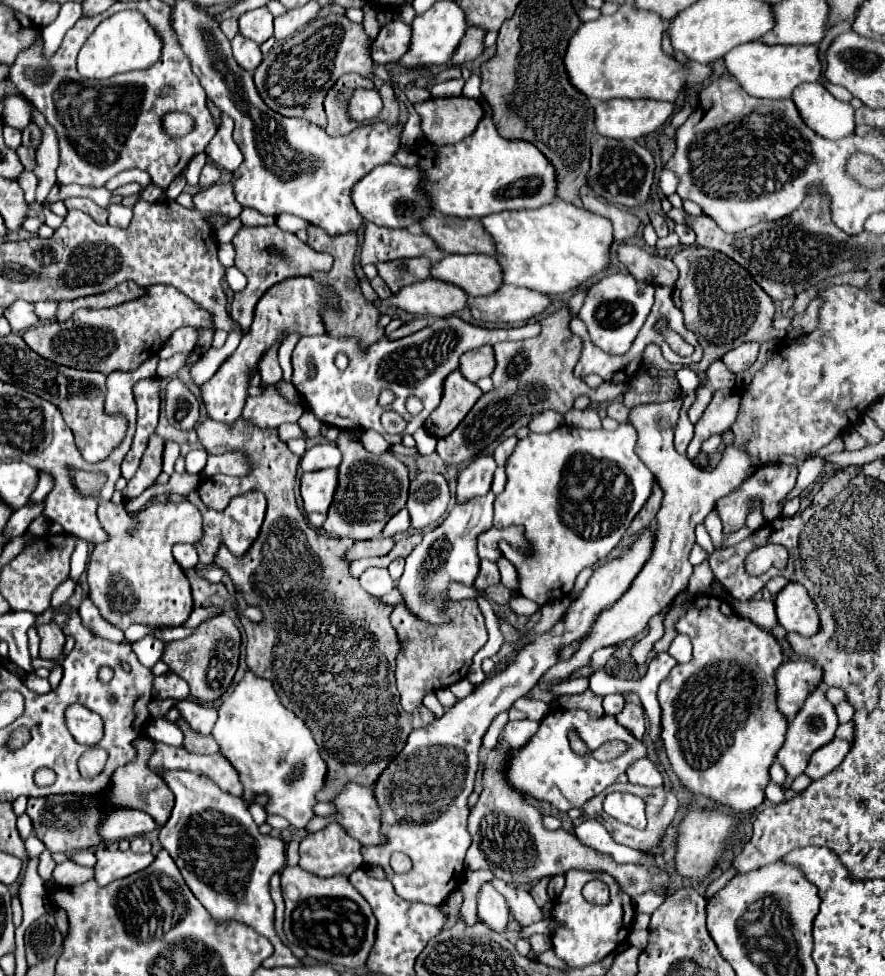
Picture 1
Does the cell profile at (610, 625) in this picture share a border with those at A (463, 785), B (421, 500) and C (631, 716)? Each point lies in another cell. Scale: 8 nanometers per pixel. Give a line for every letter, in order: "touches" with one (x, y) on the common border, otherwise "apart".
A: touches (627, 588)
B: apart
C: apart

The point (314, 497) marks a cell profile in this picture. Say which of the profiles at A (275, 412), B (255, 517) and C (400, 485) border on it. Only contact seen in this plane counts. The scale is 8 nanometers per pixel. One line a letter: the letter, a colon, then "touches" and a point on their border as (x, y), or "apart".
A: apart
B: apart
C: touches (335, 490)

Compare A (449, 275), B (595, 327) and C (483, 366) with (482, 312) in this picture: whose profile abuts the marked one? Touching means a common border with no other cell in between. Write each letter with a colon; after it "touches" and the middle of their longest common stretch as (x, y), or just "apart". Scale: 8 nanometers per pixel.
A: touches (487, 295)
B: apart
C: apart

